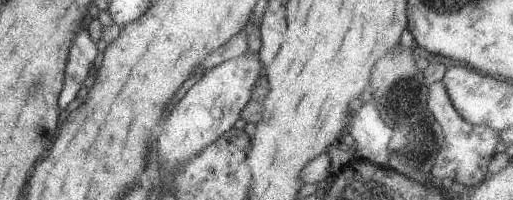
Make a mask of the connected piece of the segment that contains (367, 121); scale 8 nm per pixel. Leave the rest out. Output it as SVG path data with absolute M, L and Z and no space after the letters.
M371 101L364 102L361 107L351 113L349 133L354 139L353 159L369 162L374 166L388 167L388 139L392 131L380 118Z

